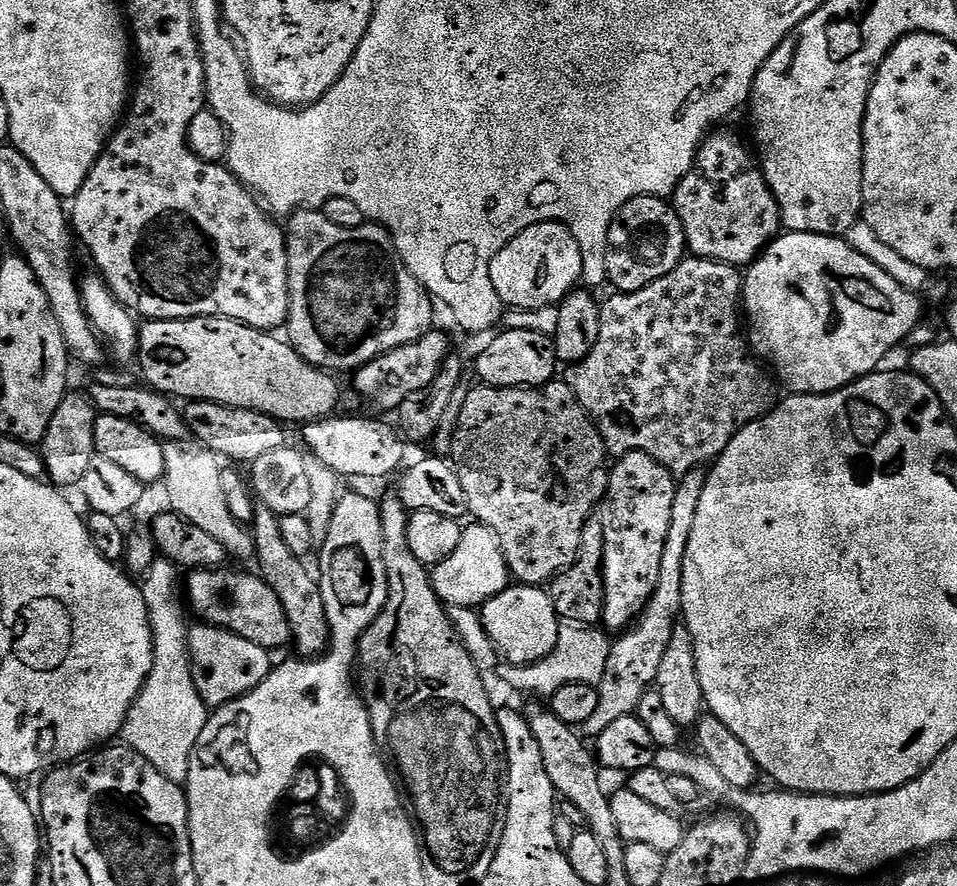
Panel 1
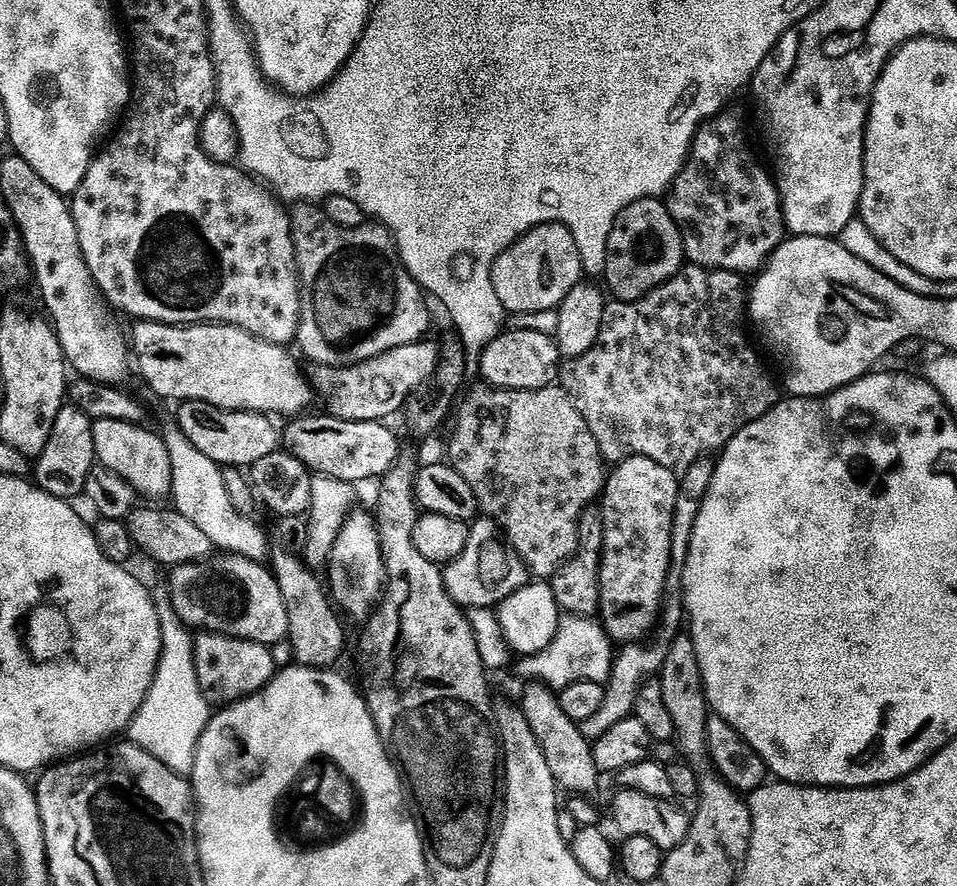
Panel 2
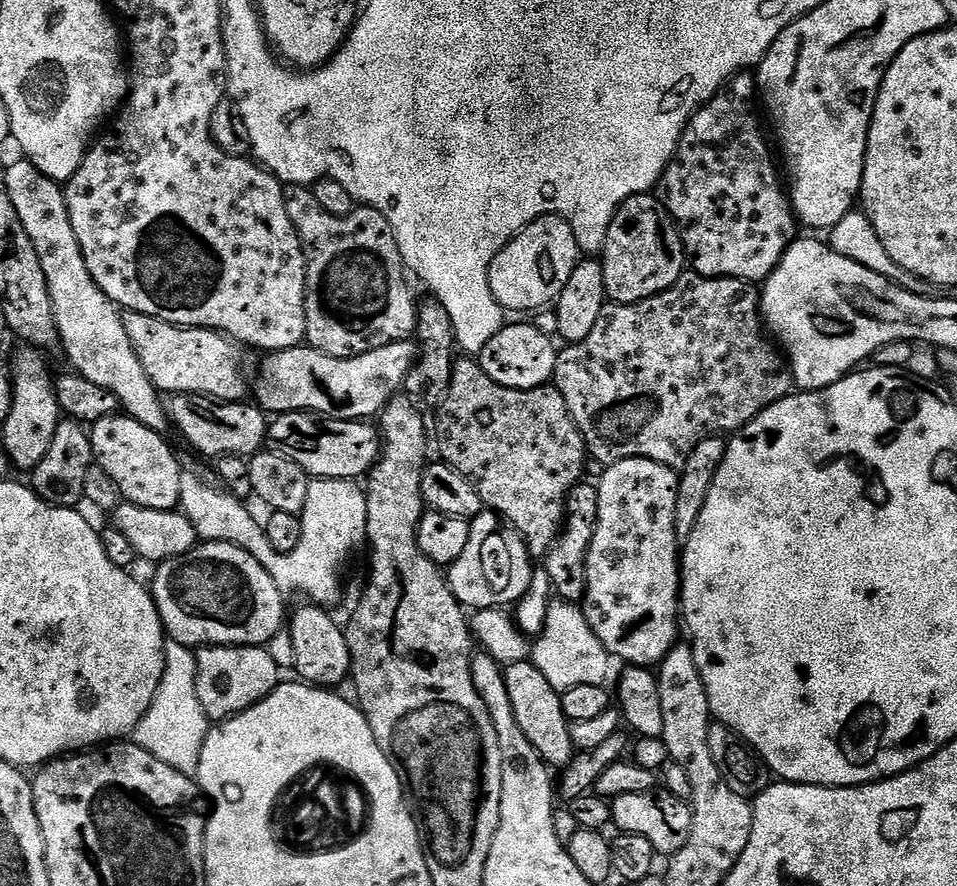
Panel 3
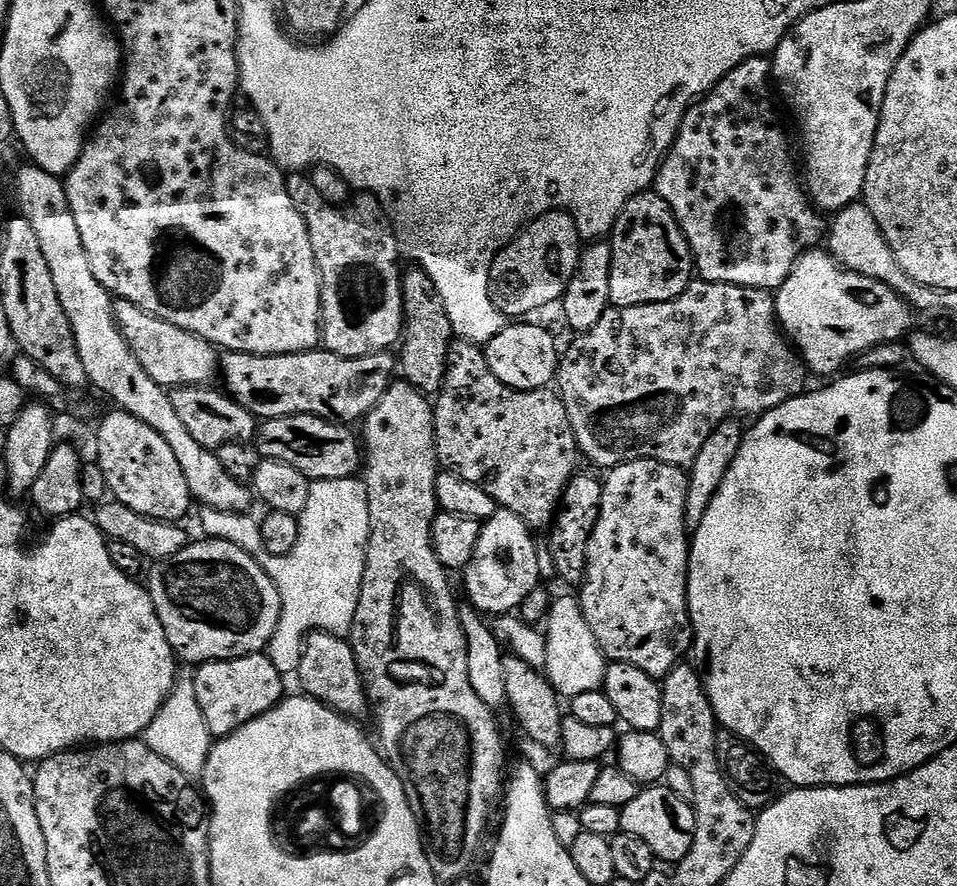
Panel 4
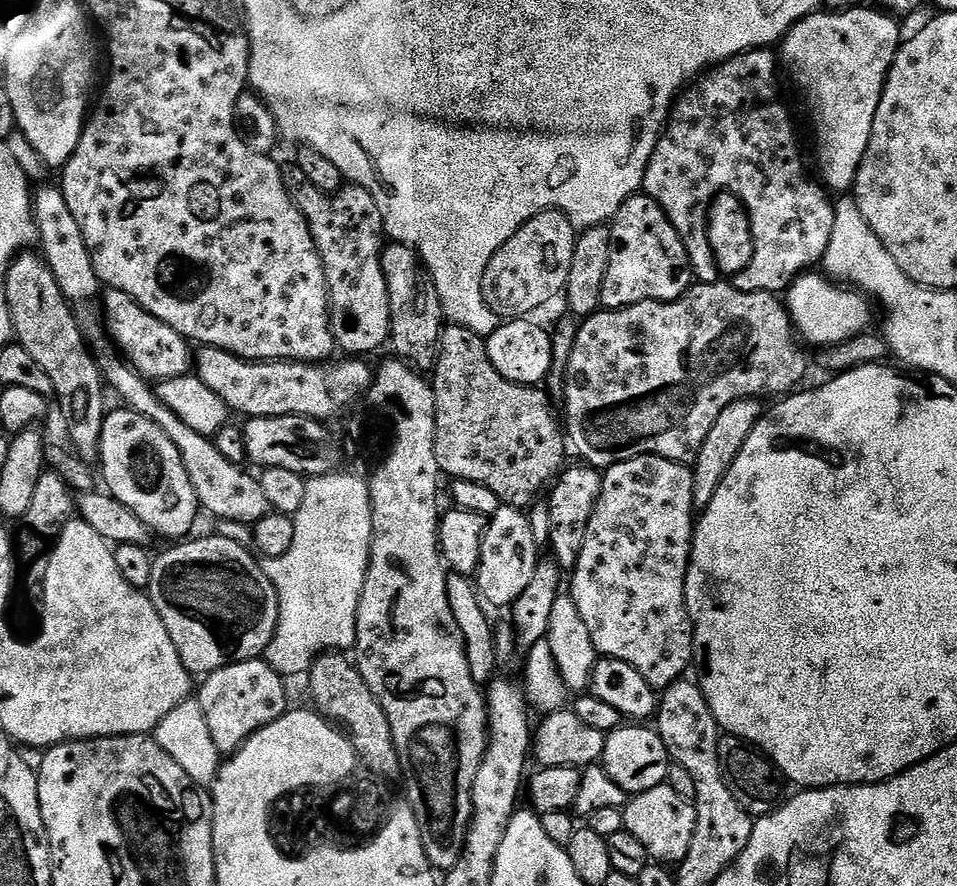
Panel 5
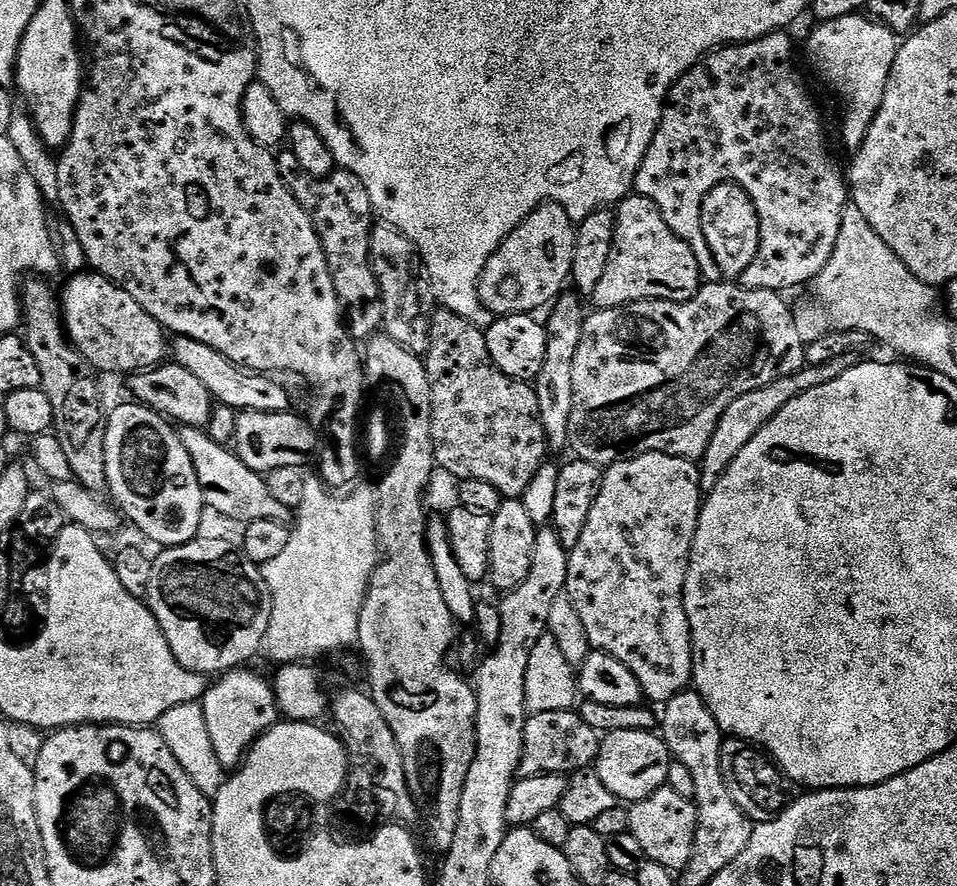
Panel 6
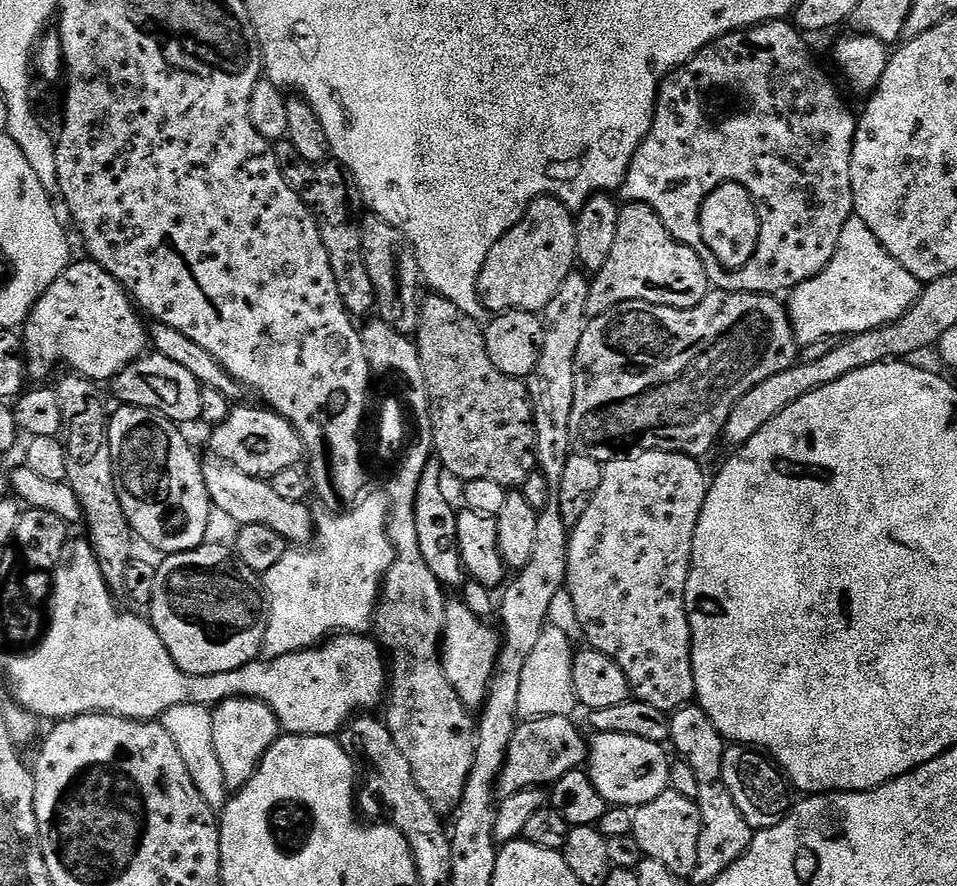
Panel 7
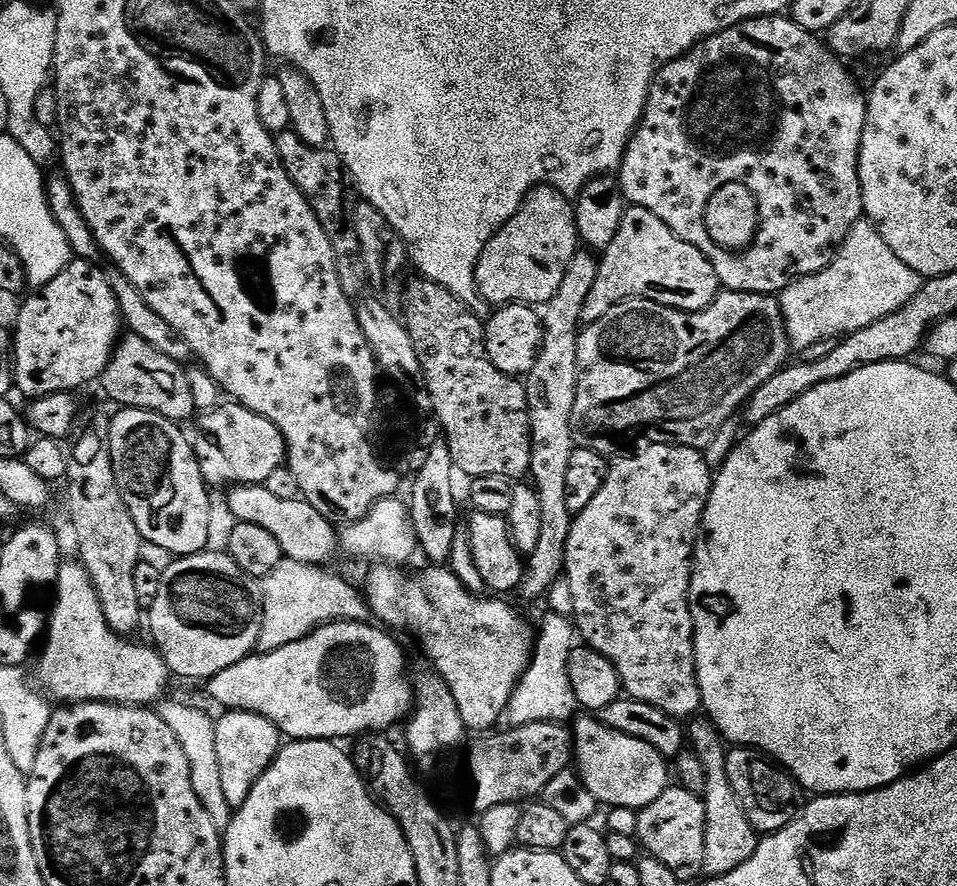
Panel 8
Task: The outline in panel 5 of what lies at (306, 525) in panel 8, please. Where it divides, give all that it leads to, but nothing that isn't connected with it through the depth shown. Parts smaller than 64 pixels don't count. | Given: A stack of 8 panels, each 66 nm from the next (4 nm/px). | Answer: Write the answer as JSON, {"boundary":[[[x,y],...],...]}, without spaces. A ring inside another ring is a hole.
{"boundary":[[[119,355],[100,356],[98,360],[100,375],[104,377],[105,385],[112,388],[121,396],[123,403],[131,408],[133,412],[150,418],[178,446],[178,454],[182,454],[182,462],[186,462],[186,474],[190,474],[190,482],[194,486],[194,494],[198,498],[201,509],[205,513],[217,516],[217,521],[232,521],[245,525],[254,525],[269,512],[266,494],[262,494],[262,486],[255,475],[244,472],[241,465],[234,462],[226,462],[222,454],[218,454],[215,443],[209,437],[198,434],[198,430],[190,430],[186,422],[182,422],[156,396],[153,385],[145,380],[139,372],[133,370],[131,364],[125,362]]]}

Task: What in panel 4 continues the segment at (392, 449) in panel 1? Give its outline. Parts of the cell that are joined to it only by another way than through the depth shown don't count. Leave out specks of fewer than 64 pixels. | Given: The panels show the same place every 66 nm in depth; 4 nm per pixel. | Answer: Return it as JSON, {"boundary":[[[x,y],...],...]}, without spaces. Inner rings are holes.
{"boundary":[[[294,414],[286,418],[274,418],[265,420],[259,425],[254,441],[254,447],[261,457],[266,460],[286,462],[289,466],[295,466],[302,470],[309,480],[350,480],[361,471],[362,468],[362,444],[352,433],[353,429],[347,424],[341,424],[334,420],[327,420],[321,416],[310,414]]]}

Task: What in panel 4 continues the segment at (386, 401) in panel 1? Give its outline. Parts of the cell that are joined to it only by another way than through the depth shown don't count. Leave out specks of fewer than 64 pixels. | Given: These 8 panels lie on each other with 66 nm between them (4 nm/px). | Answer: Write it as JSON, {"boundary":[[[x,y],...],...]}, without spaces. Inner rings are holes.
{"boundary":[[[327,350],[281,356],[224,352],[218,360],[218,372],[222,380],[224,376],[227,395],[250,410],[257,421],[310,414],[351,425],[352,420],[363,421],[393,383],[398,360],[391,351],[375,352],[362,358],[342,358]]]}

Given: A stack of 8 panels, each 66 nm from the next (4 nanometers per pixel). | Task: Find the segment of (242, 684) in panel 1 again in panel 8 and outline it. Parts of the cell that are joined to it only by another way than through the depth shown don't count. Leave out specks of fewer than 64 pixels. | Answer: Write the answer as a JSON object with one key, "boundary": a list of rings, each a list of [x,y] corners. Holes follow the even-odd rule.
{"boundary":[[[253,712],[223,713],[224,717],[216,720],[216,740],[218,749],[218,766],[222,781],[222,790],[226,793],[226,802],[232,809],[238,809],[250,798],[250,790],[266,774],[266,770],[274,762],[282,747],[282,734],[262,714]]]}

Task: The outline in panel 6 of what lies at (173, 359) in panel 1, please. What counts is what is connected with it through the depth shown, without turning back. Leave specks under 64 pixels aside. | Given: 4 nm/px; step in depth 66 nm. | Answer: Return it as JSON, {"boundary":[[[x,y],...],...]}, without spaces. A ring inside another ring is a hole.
{"boundary":[[[77,272],[65,286],[59,297],[64,330],[73,346],[88,359],[97,373],[146,372],[149,368],[161,367],[170,356],[170,336],[126,290],[99,272]]]}

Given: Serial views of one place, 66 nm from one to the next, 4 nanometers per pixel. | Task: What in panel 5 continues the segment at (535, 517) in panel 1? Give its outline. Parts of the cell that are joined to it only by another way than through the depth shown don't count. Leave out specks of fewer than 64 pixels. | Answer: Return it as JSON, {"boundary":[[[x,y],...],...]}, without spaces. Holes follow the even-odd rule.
{"boundary":[[[449,323],[440,336],[440,353],[436,355],[430,383],[436,399],[438,466],[445,477],[478,482],[486,486],[486,490],[494,490],[501,505],[524,510],[560,475],[566,464],[566,432],[552,413],[553,397],[543,387],[515,384],[502,378],[502,374],[494,370],[494,362],[490,362],[485,337]]]}

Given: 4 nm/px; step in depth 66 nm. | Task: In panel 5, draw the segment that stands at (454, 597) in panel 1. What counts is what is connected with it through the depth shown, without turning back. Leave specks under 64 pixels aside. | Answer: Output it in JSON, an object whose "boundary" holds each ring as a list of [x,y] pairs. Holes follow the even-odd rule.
{"boundary":[[[502,506],[488,520],[474,583],[479,595],[496,608],[507,609],[522,594],[522,590],[530,586],[530,578],[534,578],[534,570],[542,556],[536,549],[536,532],[524,515],[519,508]]]}

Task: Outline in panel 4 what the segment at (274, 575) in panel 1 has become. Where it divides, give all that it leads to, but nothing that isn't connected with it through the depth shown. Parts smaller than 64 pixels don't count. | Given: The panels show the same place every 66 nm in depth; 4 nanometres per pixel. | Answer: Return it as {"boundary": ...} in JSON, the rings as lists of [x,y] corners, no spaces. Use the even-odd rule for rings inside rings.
{"boundary":[[[310,632],[304,637],[304,648],[302,658],[298,669],[298,677],[303,695],[310,696],[312,699],[322,702],[327,708],[333,708],[334,711],[340,712],[343,716],[349,718],[361,718],[368,716],[370,705],[368,703],[368,692],[364,689],[364,679],[358,670],[356,655],[352,649],[351,643],[345,637],[336,636],[333,632]]]}

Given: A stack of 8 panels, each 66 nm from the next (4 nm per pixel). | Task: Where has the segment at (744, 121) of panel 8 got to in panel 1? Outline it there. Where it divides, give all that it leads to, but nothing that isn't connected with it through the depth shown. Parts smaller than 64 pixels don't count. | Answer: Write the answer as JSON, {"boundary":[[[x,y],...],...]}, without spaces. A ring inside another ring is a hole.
{"boundary":[[[713,131],[704,137],[700,149],[696,151],[696,161],[676,191],[670,197],[670,203],[676,209],[678,218],[684,227],[684,243],[693,257],[702,260],[716,260],[720,264],[733,266],[751,265],[752,261],[781,235],[780,207],[772,196],[770,186],[757,157],[744,149],[744,144],[732,132]]]}

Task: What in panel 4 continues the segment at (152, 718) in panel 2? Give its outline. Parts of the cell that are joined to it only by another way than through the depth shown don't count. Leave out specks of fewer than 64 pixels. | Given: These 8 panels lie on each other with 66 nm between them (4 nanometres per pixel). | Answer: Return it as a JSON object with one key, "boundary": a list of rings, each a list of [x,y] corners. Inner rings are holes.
{"boundary":[[[191,678],[177,679],[172,693],[166,698],[162,710],[158,710],[154,722],[150,722],[150,726],[144,731],[142,739],[150,746],[150,750],[154,750],[154,754],[166,758],[166,762],[182,770],[182,774],[190,778],[203,777],[214,737],[206,726],[206,718],[202,718],[202,706],[198,706],[198,694],[194,694]]]}

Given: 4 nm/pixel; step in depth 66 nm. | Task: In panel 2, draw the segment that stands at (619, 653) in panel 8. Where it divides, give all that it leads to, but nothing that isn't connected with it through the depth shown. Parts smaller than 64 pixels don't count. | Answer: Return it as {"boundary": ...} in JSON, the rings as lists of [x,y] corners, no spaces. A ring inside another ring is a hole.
{"boundary":[[[632,456],[628,460],[619,461],[613,468],[616,469],[613,472],[611,469],[602,493],[604,545],[600,555],[598,620],[604,625],[608,639],[613,645],[639,645],[657,631],[662,620],[662,609],[665,607],[664,587],[668,584],[668,571],[674,567],[672,531],[674,530],[674,506],[678,502],[680,481],[677,473],[672,469],[645,456]]]}

